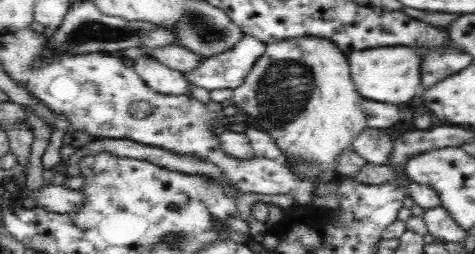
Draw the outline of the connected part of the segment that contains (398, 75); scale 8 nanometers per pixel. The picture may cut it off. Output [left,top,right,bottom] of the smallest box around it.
[346,49,421,103]

